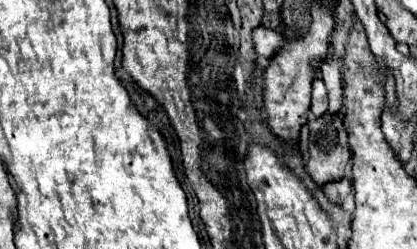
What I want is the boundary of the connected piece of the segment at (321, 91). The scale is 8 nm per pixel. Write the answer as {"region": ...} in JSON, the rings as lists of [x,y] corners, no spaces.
{"region":[[[315,79],[313,83],[313,101],[311,101],[311,113],[315,117],[321,117],[327,111],[327,89],[321,79]]]}

